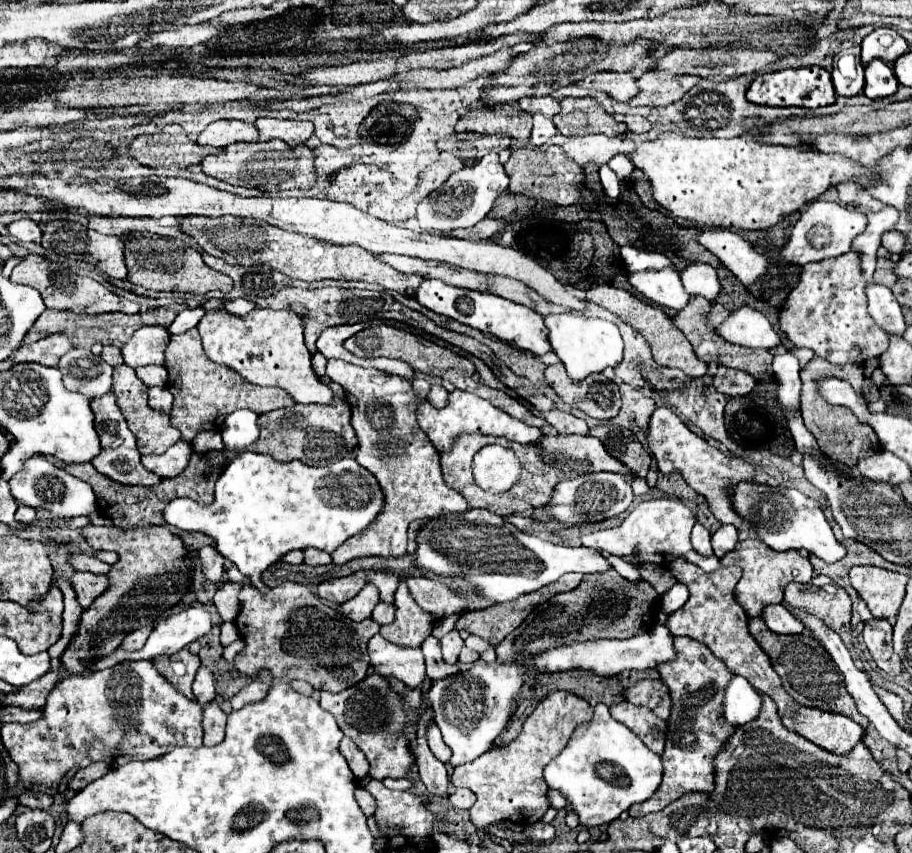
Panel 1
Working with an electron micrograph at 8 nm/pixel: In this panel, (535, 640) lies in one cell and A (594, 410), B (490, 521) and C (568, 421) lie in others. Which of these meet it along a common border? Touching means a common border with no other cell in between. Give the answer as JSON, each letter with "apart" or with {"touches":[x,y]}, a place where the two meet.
{"A":"apart","B":{"touches":[598,573]},"C":"apart"}

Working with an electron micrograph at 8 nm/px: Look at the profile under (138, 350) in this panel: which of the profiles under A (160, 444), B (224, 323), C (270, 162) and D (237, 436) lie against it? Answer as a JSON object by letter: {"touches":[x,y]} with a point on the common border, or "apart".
{"A":{"touches":[129,366]},"B":"apart","C":"apart","D":"apart"}

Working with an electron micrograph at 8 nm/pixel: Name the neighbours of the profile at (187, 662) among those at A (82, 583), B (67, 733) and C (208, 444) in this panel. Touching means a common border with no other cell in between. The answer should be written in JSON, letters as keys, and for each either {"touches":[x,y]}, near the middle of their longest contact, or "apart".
{"A":"apart","B":{"touches":[170,683]},"C":"apart"}

